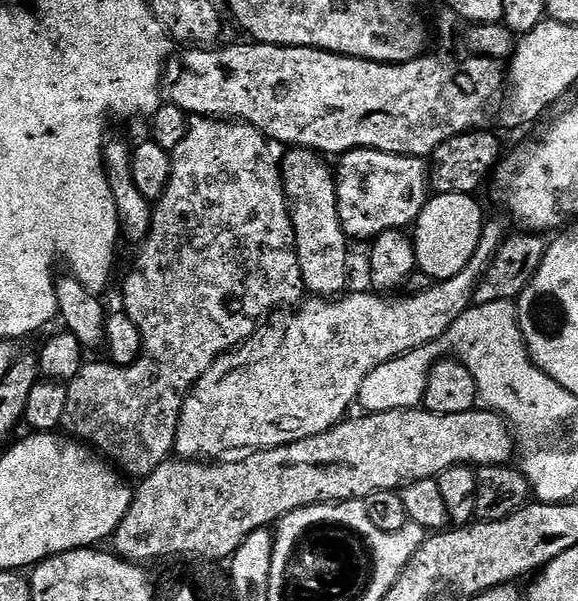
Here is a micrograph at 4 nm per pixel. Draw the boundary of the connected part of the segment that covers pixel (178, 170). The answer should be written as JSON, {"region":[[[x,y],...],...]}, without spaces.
{"region":[[[202,117],[190,120],[185,133],[185,141],[181,141],[181,145],[177,145],[177,149],[171,156],[169,185],[165,189],[165,193],[154,204],[151,212],[151,232],[138,248],[138,251],[140,250],[139,260],[136,261],[135,268],[128,273],[127,280],[123,283],[124,308],[122,307],[122,310],[127,318],[135,322],[139,332],[143,334],[143,355],[136,363],[128,367],[117,367],[110,361],[104,361],[104,363],[88,362],[80,369],[79,375],[73,377],[71,382],[67,384],[69,405],[65,405],[65,417],[63,418],[66,430],[72,436],[78,437],[82,442],[90,445],[96,452],[102,453],[120,472],[126,473],[128,476],[146,477],[151,475],[162,463],[172,458],[183,402],[187,400],[187,395],[190,394],[191,388],[198,383],[200,377],[216,361],[224,358],[228,353],[234,352],[231,351],[234,347],[241,346],[254,333],[255,326],[270,311],[275,311],[278,307],[287,307],[290,303],[292,305],[298,304],[304,298],[303,274],[299,264],[299,255],[294,248],[295,226],[291,223],[291,208],[287,190],[283,186],[281,163],[277,155],[275,159],[271,150],[273,147],[267,136],[248,123]]]}

